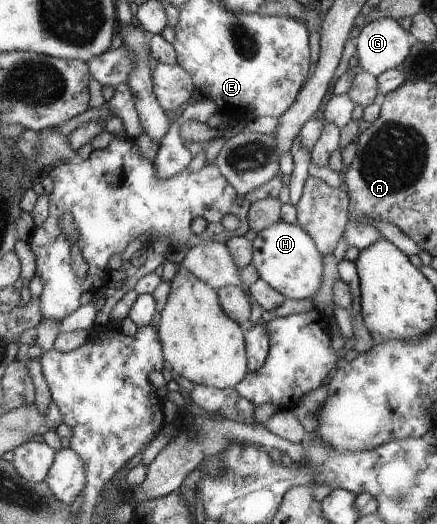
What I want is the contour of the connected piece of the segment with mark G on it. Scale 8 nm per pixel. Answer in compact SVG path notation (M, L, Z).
M391 17L365 22L356 30L354 37L357 65L373 77L397 68L399 63L406 61L414 47L411 33L405 31L398 21Z

